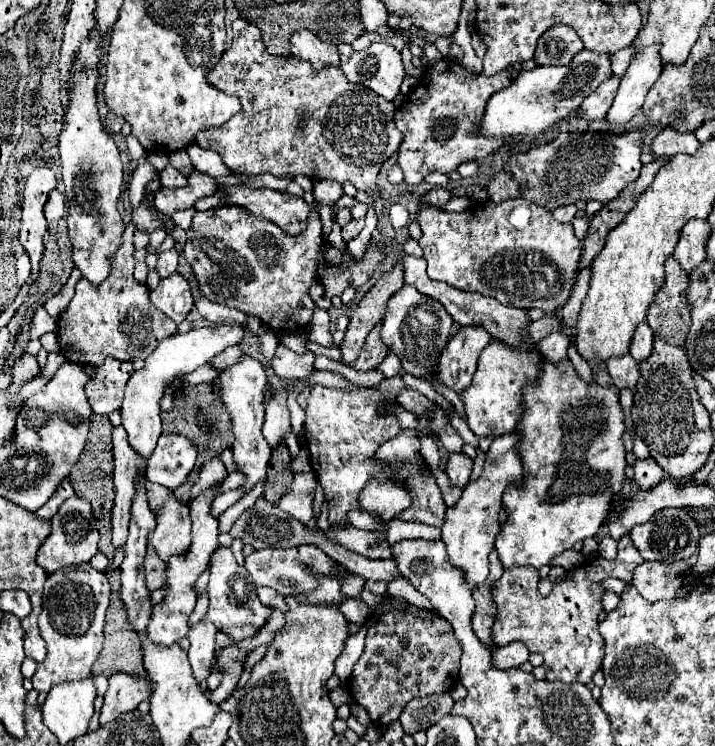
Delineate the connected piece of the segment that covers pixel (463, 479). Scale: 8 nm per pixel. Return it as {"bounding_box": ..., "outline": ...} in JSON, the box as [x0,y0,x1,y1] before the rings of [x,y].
{"bounding_box":[446,453,472,487],"outline":[[[452,453],[446,465],[446,475],[450,477],[452,485],[456,487],[464,487],[470,479],[470,471],[472,471],[472,459],[466,457],[464,453]]]}

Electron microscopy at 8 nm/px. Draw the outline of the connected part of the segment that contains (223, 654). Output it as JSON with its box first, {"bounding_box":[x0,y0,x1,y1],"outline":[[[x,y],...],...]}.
{"bounding_box":[210,645,250,705],"outline":[[[228,645],[214,657],[214,661],[210,665],[210,673],[214,673],[214,671],[222,673],[220,685],[210,693],[210,701],[214,705],[220,705],[222,701],[226,701],[232,695],[232,691],[238,687],[238,681],[240,681],[240,675],[244,671],[244,661],[246,661],[248,653],[250,651]]]}

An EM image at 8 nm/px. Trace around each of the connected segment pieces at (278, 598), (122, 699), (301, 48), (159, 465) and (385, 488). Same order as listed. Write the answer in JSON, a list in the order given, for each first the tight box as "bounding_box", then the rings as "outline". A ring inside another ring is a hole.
[{"bounding_box":[256,586,287,613],"outline":[[[262,586],[256,587],[258,598],[264,605],[268,605],[279,609],[282,613],[287,611],[285,597],[271,588],[264,588]]]},{"bounding_box":[100,673,152,727],"outline":[[[116,673],[110,677],[110,687],[104,695],[104,707],[100,711],[100,725],[104,727],[106,723],[114,721],[122,713],[134,711],[140,701],[148,699],[152,693],[152,685],[146,677],[134,679],[126,677],[124,673]]]},{"bounding_box":[290,31,340,69],"outline":[[[298,31],[290,39],[290,53],[302,61],[308,61],[314,69],[328,65],[340,65],[336,45],[320,41],[312,31]]]},{"bounding_box":[146,435,196,489],"outline":[[[162,435],[148,459],[146,479],[168,489],[184,483],[196,461],[194,445],[182,435]]]},{"bounding_box":[360,475,412,523],"outline":[[[392,475],[382,483],[378,479],[370,479],[366,489],[360,493],[360,507],[372,515],[378,515],[382,523],[394,519],[410,503],[412,499],[408,491],[404,491],[404,485]]]}]

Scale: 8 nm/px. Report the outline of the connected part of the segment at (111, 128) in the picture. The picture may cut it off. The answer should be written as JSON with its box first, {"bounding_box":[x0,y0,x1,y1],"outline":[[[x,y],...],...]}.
{"bounding_box":[106,111,125,133],"outline":[[[109,111],[107,116],[106,116],[106,127],[107,130],[111,133],[120,133],[122,126],[125,123],[125,119],[114,115],[112,111]]]}

